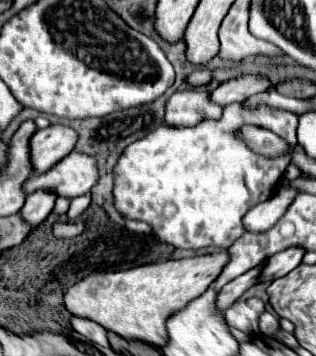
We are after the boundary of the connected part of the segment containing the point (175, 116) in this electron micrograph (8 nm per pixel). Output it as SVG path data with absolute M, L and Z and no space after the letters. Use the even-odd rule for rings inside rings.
M206 90L174 92L166 104L166 124L170 126L196 126L202 120L216 120L222 116L222 106L214 104Z

